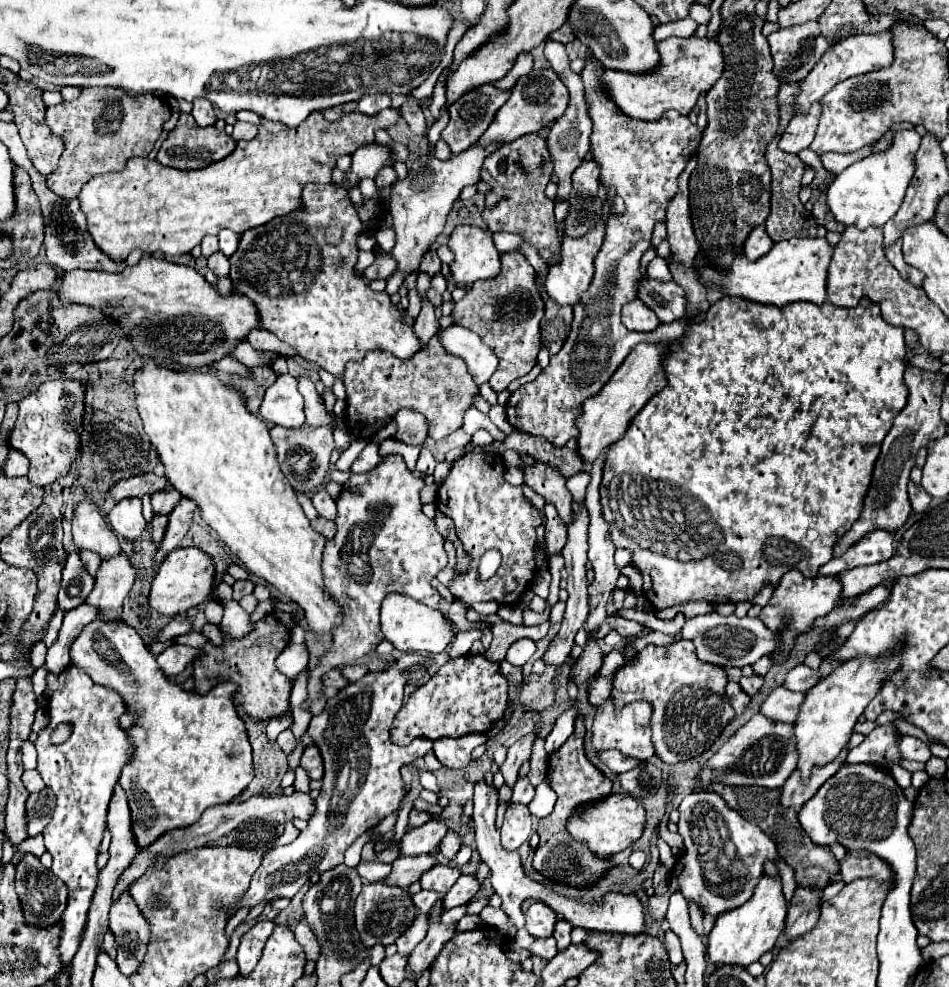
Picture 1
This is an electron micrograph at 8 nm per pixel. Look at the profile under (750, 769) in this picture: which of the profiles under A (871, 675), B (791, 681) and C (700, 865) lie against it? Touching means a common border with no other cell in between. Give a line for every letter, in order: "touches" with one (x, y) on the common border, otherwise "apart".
A: touches (794, 747)
B: apart
C: touches (702, 791)

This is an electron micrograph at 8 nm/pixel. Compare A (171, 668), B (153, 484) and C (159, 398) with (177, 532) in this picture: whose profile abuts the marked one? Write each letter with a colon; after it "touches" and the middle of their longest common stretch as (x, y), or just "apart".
A: apart
B: apart
C: touches (191, 501)

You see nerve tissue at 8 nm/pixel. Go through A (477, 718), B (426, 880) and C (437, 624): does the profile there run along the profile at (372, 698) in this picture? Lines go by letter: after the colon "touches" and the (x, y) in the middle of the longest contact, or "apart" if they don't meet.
A: touches (412, 740)
B: apart
C: touches (418, 652)

